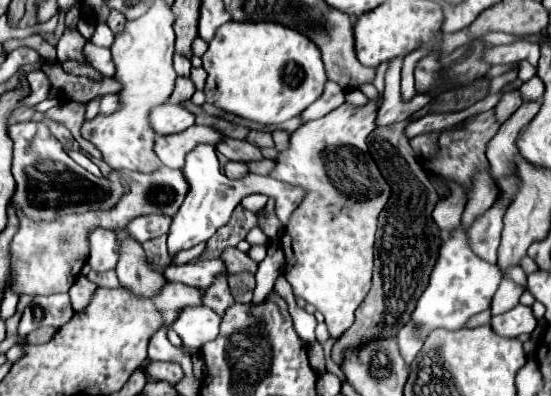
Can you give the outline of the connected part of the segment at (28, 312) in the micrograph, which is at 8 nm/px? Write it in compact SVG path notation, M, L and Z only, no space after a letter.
M50 294L36 296L22 312L22 320L18 326L18 342L22 342L32 330L40 326L60 328L74 314L68 294Z

